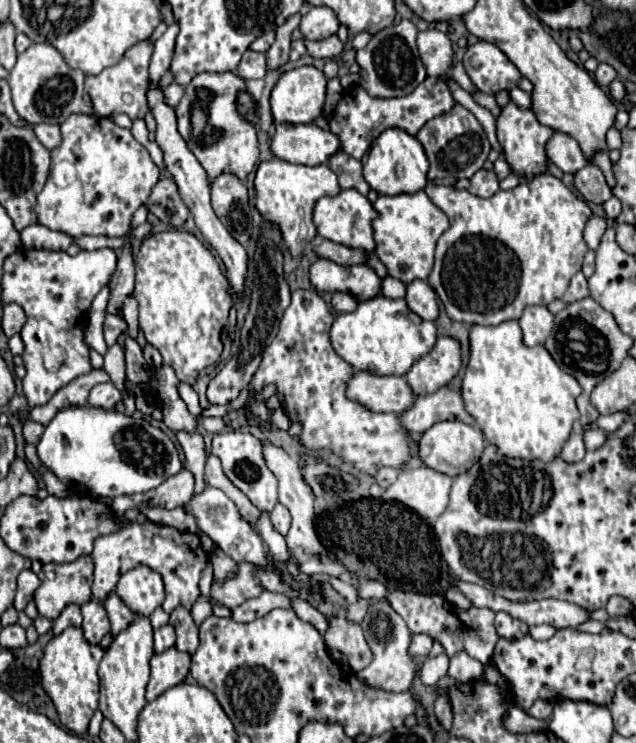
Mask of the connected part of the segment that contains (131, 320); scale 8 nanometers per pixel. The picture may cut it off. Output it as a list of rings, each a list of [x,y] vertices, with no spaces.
[[[128,296],[128,300],[124,300],[122,312],[124,312],[124,320],[128,324],[128,336],[136,338],[136,334],[138,334],[138,304],[136,304],[134,296]]]

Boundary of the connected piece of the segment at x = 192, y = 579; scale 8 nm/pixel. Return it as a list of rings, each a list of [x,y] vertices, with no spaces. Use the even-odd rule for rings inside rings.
[[[146,520],[144,524],[138,524],[138,522],[130,524],[106,536],[98,536],[90,556],[94,560],[94,582],[92,582],[94,600],[104,600],[108,592],[116,588],[120,574],[124,574],[126,570],[138,564],[146,564],[158,574],[162,574],[164,578],[166,600],[162,608],[166,612],[172,612],[178,604],[182,604],[188,610],[192,608],[192,604],[200,598],[198,580],[200,580],[200,572],[206,568],[206,562],[208,562],[208,554],[202,550],[200,538],[196,534],[180,532],[172,526],[152,524],[150,520]]]

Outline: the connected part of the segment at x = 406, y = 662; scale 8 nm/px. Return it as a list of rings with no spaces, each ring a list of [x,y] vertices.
[[[376,600],[376,610],[374,606],[368,610],[366,618],[362,620],[362,628],[364,628],[364,638],[368,640],[368,646],[372,650],[372,662],[362,672],[356,672],[356,676],[366,684],[388,692],[410,690],[416,674],[416,658],[410,654],[412,632],[408,632],[408,626],[404,624],[402,616],[396,614],[390,604]]]

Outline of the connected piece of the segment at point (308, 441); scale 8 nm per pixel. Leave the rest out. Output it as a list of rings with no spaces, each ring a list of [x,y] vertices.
[[[314,290],[292,292],[292,302],[280,320],[280,330],[264,350],[250,388],[260,390],[266,384],[278,386],[282,406],[288,418],[302,426],[300,442],[308,450],[328,448],[344,462],[372,476],[376,474],[376,466],[400,468],[412,456],[408,432],[396,414],[376,414],[346,398],[346,382],[354,370],[330,344],[332,320],[334,316],[326,302]]]

